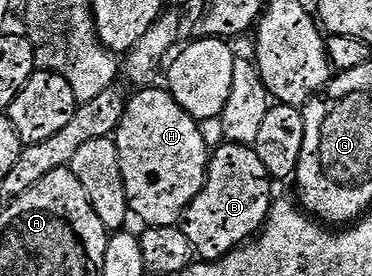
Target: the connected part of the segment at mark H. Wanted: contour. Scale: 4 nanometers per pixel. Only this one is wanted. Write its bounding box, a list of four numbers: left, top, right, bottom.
[116,86,212,226]

